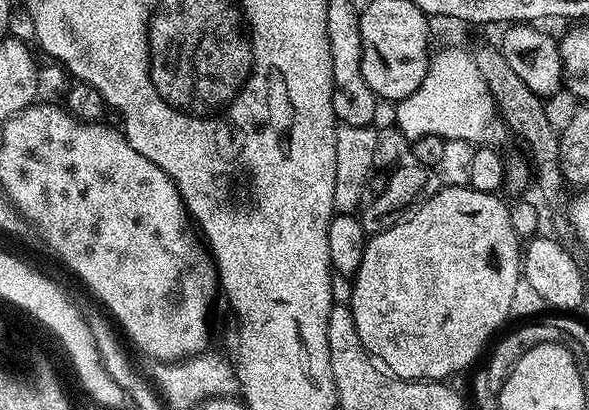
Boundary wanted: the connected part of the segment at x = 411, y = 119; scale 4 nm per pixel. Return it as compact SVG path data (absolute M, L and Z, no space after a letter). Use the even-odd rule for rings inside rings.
M459 47L438 48L441 50L432 54L423 83L419 83L419 87L407 99L396 102L396 129L410 142L416 143L425 136L439 136L446 143L489 143L497 133L497 106L483 75L479 75L479 67L475 67L473 54L468 48L455 48Z

